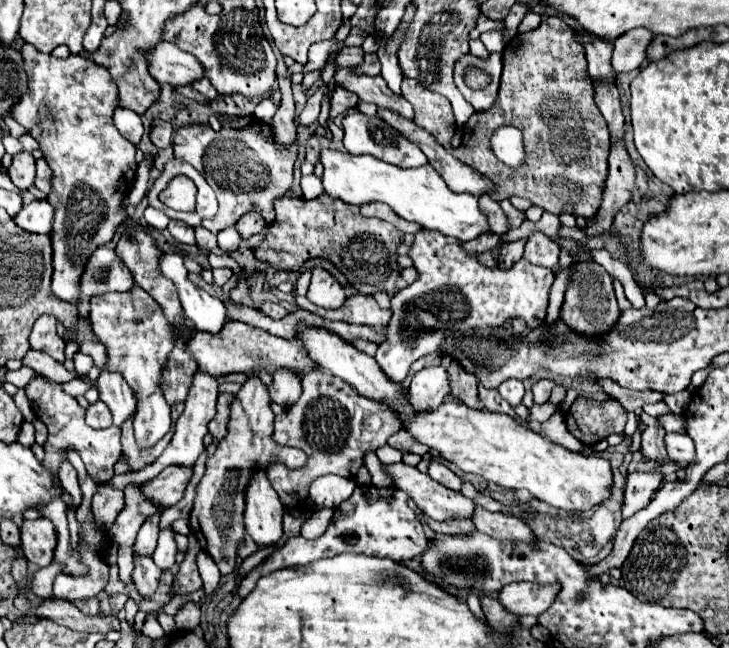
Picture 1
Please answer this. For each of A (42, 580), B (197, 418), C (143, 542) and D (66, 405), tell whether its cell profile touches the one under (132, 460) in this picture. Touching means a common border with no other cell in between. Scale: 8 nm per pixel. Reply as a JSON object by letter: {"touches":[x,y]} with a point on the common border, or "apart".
{"A":"apart","B":{"touches":[153,462]},"C":"apart","D":{"touches":[121,450]}}

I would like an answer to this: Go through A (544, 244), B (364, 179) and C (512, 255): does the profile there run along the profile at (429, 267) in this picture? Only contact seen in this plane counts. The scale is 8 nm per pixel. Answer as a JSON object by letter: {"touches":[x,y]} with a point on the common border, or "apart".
{"A":{"touches":[536,264]},"B":{"touches":[443,233]},"C":{"touches":[510,266]}}

